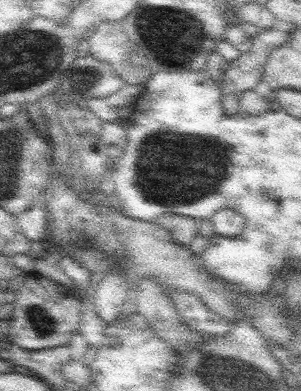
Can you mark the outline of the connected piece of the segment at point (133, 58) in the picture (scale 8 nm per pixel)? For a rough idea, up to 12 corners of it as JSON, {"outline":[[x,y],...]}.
{"outline":[[123,21],[103,22],[88,40],[96,61],[125,85],[146,85],[151,68]]}

